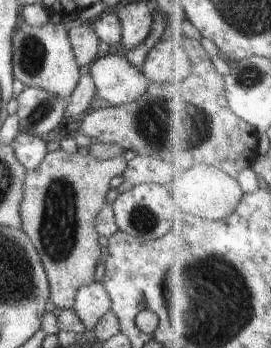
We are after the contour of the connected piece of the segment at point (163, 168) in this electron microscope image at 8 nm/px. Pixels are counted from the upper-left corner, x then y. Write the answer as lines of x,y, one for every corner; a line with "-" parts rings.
138,154
127,162
126,171
122,175
132,186
155,183
166,187
169,177
175,177
175,165
169,165
167,161
156,159
155,156

